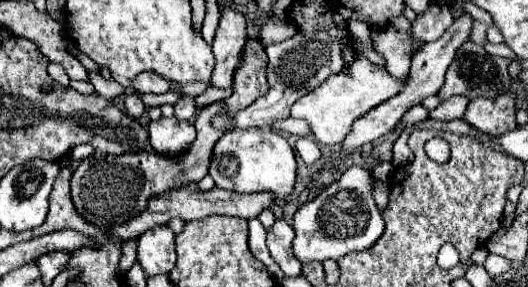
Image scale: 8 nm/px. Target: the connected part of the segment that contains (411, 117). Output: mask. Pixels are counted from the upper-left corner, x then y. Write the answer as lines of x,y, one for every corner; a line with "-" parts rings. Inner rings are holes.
419,104
419,106
415,106
415,108
411,108
407,114
403,114
403,124
405,126
413,126
413,124
417,124
417,122
421,122
421,120
427,120
427,116
429,116
429,112

